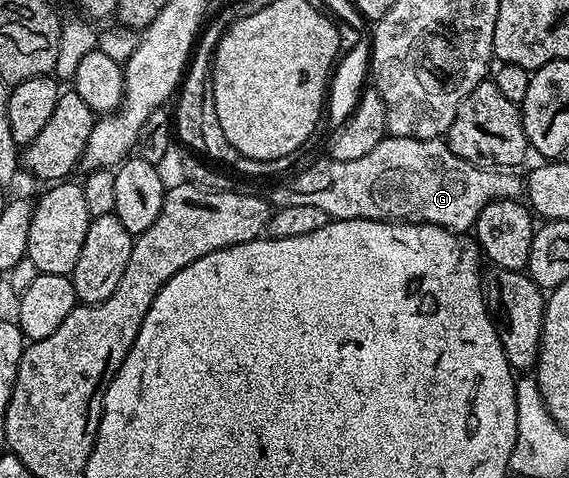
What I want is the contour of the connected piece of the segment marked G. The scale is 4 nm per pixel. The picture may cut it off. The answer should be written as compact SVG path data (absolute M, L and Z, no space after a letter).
M386 136L380 143L376 143L376 147L372 147L372 151L368 151L368 155L363 155L361 159L348 159L347 161L331 161L329 159L323 159L323 161L314 161L311 163L307 169L302 169L299 171L295 177L290 177L287 181L282 181L279 183L278 186L275 187L271 193L268 193L268 200L271 206L274 207L281 207L284 205L291 205L292 207L320 207L320 211L324 211L325 213L330 216L332 219L337 219L343 221L344 219L372 219L373 221L408 221L411 225L439 225L440 227L444 227L445 229L452 230L453 233L462 235L465 234L467 231L473 230L474 224L476 223L476 219L480 215L480 211L484 211L484 207L488 207L488 203L492 203L493 201L499 201L500 199L504 199L507 197L508 199L512 199L513 201L519 200L523 196L524 193L524 181L523 178L520 176L517 177L517 172L511 171L509 168L506 167L479 167L471 163L471 161L465 161L464 159L460 159L453 151L450 150L449 144L445 140L442 139L420 139L419 137L392 137Z

